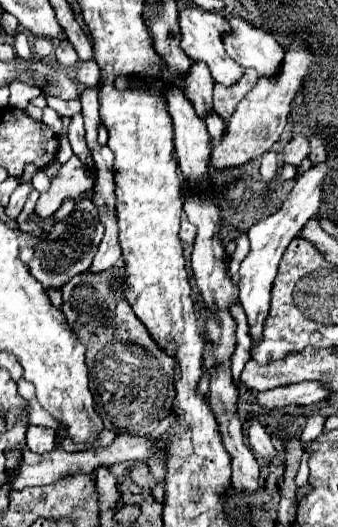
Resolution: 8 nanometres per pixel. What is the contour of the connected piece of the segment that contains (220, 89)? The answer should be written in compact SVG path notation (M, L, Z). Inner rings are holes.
M246 68L242 76L244 78L240 78L238 84L232 84L232 86L222 86L218 82L214 84L213 109L216 114L222 116L223 120L228 120L232 116L238 102L252 90L252 86L258 80L256 70L250 70L250 68Z

